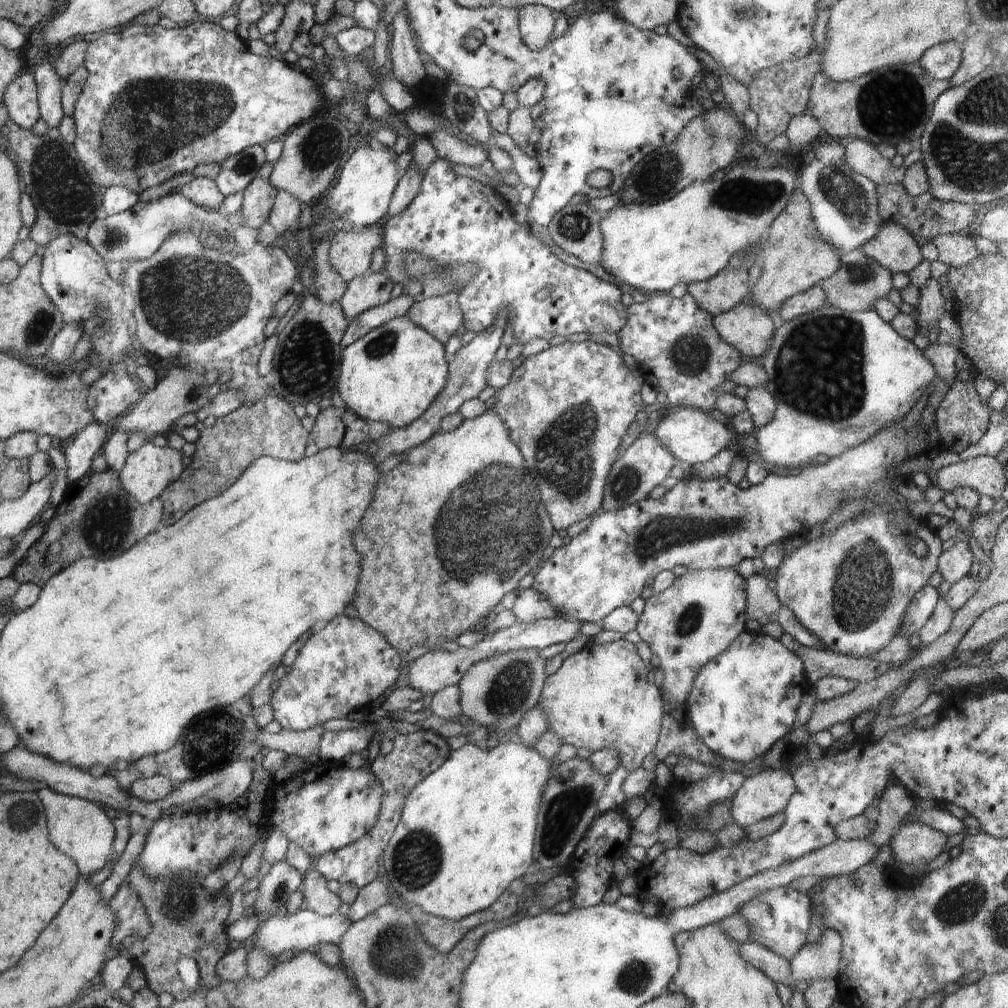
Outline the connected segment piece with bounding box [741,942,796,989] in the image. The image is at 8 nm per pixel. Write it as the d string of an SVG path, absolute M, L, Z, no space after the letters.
M742 943L741 955L766 976L769 976L775 984L782 982L795 989L796 982L791 977L789 961L777 955L773 950L760 943Z

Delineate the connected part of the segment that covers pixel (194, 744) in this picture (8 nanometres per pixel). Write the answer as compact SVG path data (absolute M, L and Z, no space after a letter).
M230 704L198 714L184 728L184 732L170 750L155 755L157 774L182 782L220 770L238 759L245 747L246 741L242 735L244 722L244 715Z

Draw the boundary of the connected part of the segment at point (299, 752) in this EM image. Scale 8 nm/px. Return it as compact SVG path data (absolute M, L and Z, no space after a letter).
M323 726L307 731L291 731L281 728L280 732L269 733L260 730L258 735L258 743L264 750L276 749L285 752L290 756L300 756L300 758L310 758L310 766L328 762L322 760L319 755L319 742L323 733Z

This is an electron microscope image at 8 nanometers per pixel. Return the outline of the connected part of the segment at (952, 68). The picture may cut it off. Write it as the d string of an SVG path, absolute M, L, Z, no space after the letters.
M956 40L931 46L916 63L935 79L948 80L962 64L962 45Z

